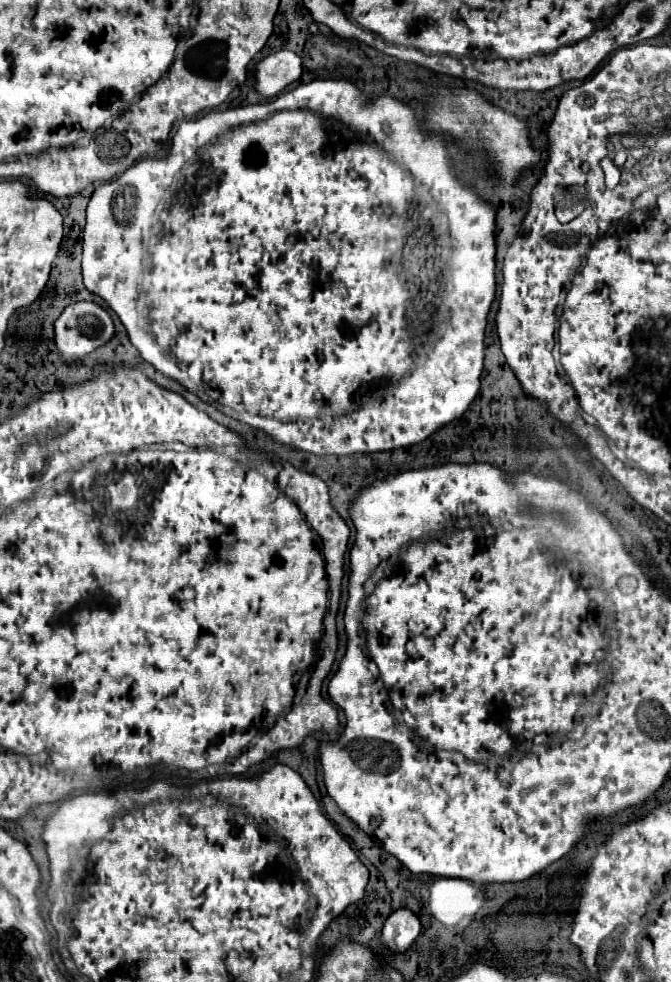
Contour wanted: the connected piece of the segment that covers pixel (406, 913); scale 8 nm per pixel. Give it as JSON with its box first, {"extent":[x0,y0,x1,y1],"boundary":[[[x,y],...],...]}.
{"extent":[381,909,421,953],"boundary":[[[397,909],[387,917],[381,941],[389,951],[401,953],[411,947],[419,933],[421,933],[419,915],[415,915],[411,909]]]}

